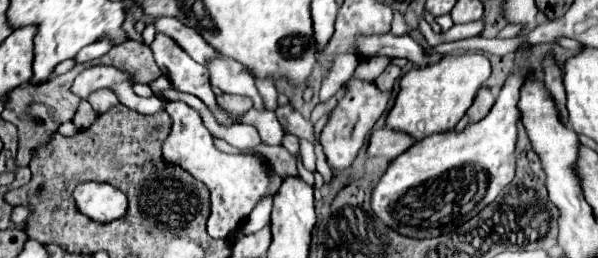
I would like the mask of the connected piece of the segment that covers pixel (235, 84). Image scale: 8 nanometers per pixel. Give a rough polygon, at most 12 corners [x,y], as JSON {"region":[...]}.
{"region":[[230,58],[204,64],[212,86],[226,94],[250,96],[264,110],[254,78]]}

